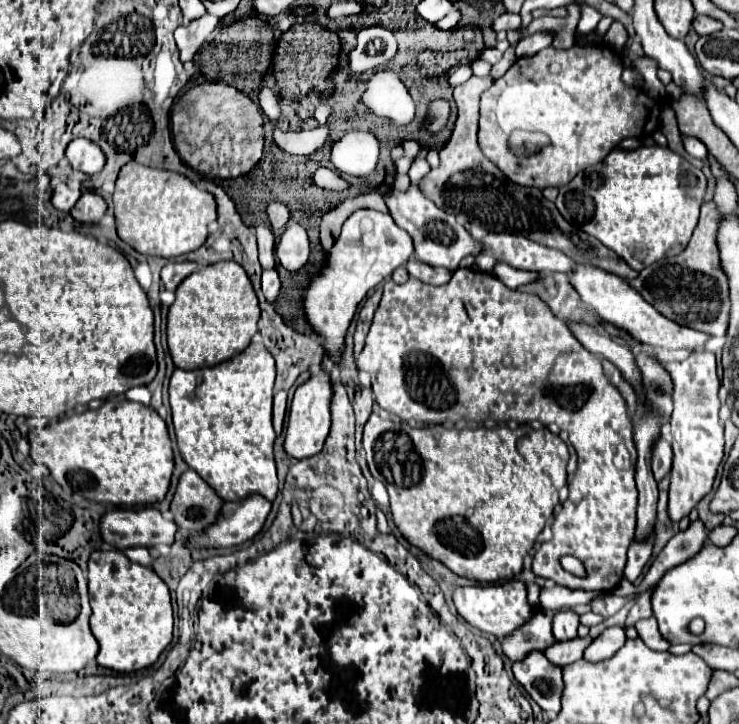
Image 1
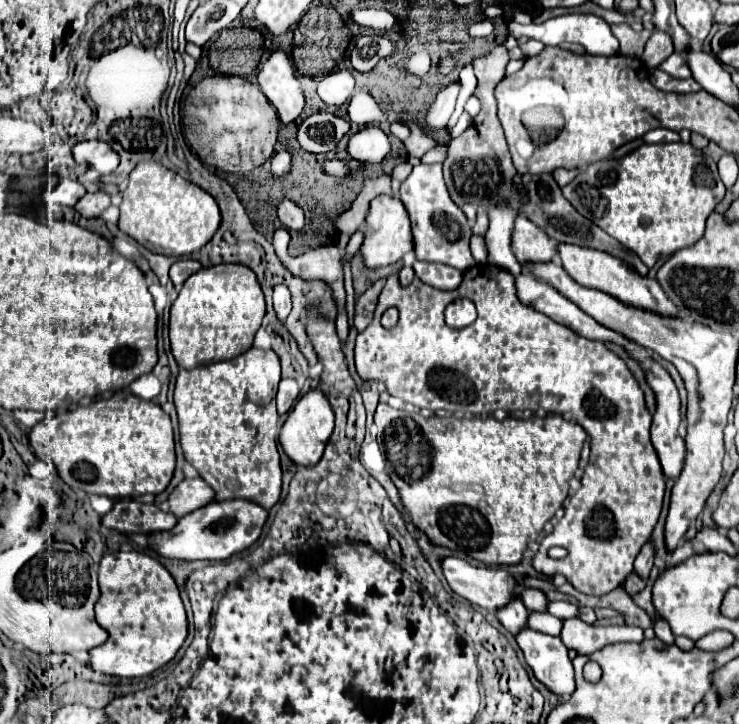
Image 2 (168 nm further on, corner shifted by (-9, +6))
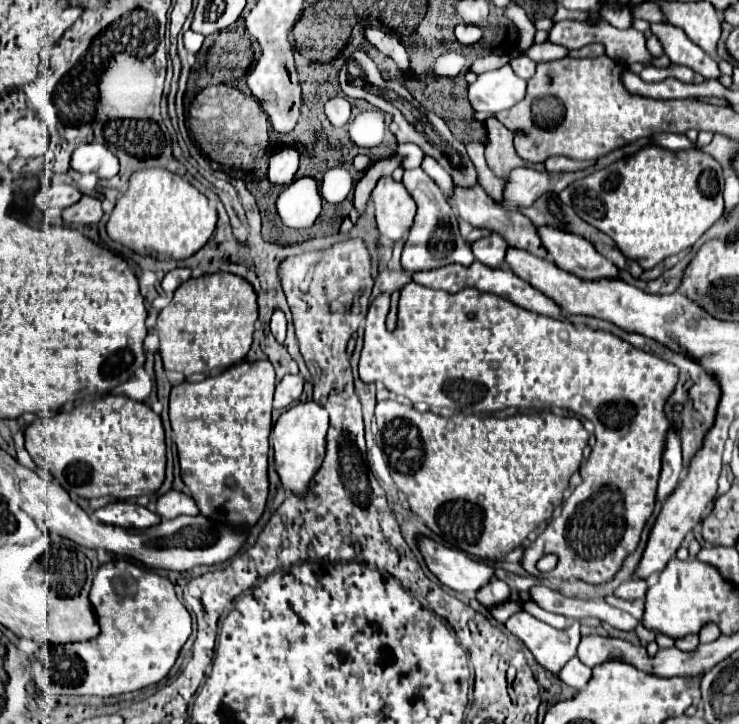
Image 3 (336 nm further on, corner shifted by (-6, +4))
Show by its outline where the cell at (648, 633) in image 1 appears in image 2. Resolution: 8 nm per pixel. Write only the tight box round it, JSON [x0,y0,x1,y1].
[653,618,675,644]

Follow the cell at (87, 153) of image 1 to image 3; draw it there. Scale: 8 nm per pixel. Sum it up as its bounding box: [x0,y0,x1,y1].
[70,144,118,178]

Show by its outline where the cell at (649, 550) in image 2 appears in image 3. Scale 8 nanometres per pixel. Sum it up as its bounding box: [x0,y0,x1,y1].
[614,580,648,600]

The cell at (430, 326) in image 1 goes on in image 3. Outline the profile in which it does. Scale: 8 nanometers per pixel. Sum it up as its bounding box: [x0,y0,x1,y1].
[358,282,680,584]

